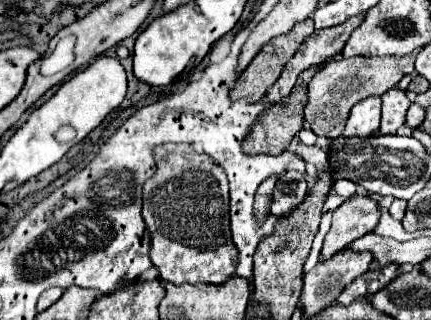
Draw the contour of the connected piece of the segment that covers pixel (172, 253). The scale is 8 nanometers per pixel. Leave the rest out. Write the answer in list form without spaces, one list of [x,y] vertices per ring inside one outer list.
[[[161,144],[153,158],[157,172],[143,186],[143,218],[151,232],[151,262],[157,266],[161,280],[171,284],[221,284],[235,274],[237,248],[229,232],[229,186],[225,172],[205,154],[197,154],[185,144]]]

